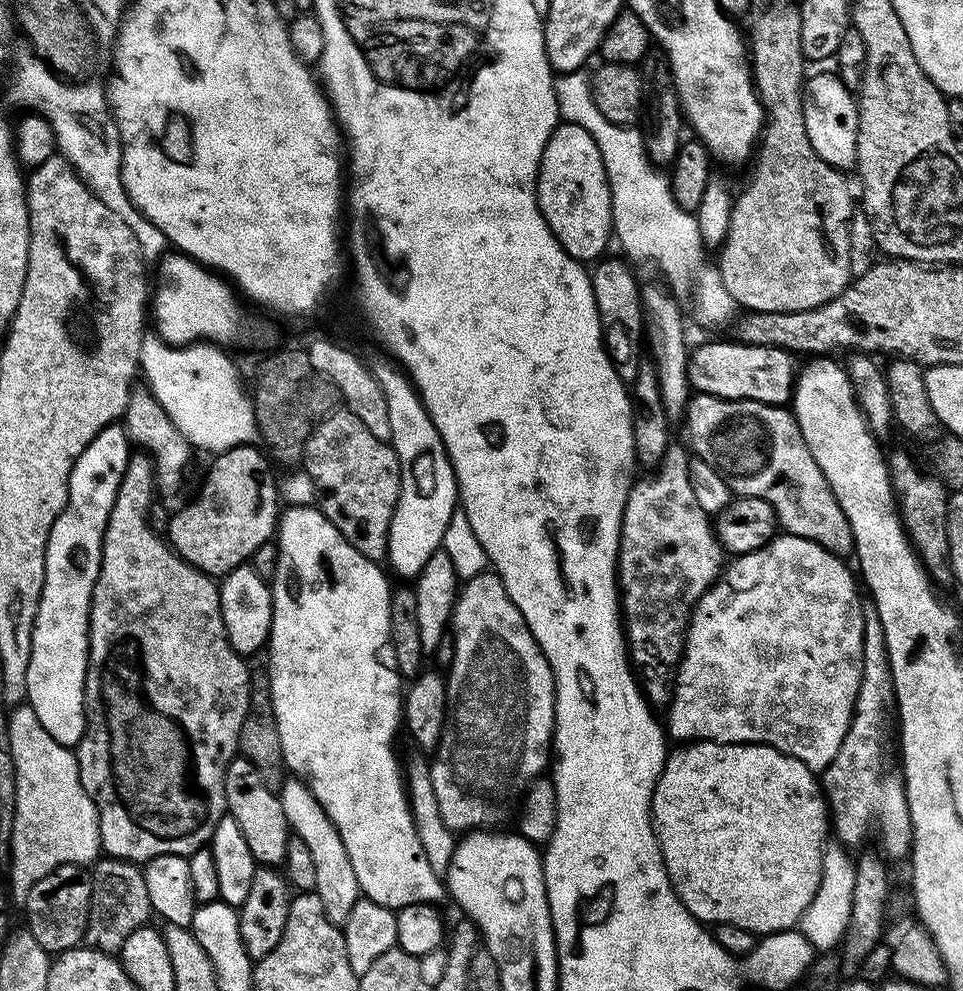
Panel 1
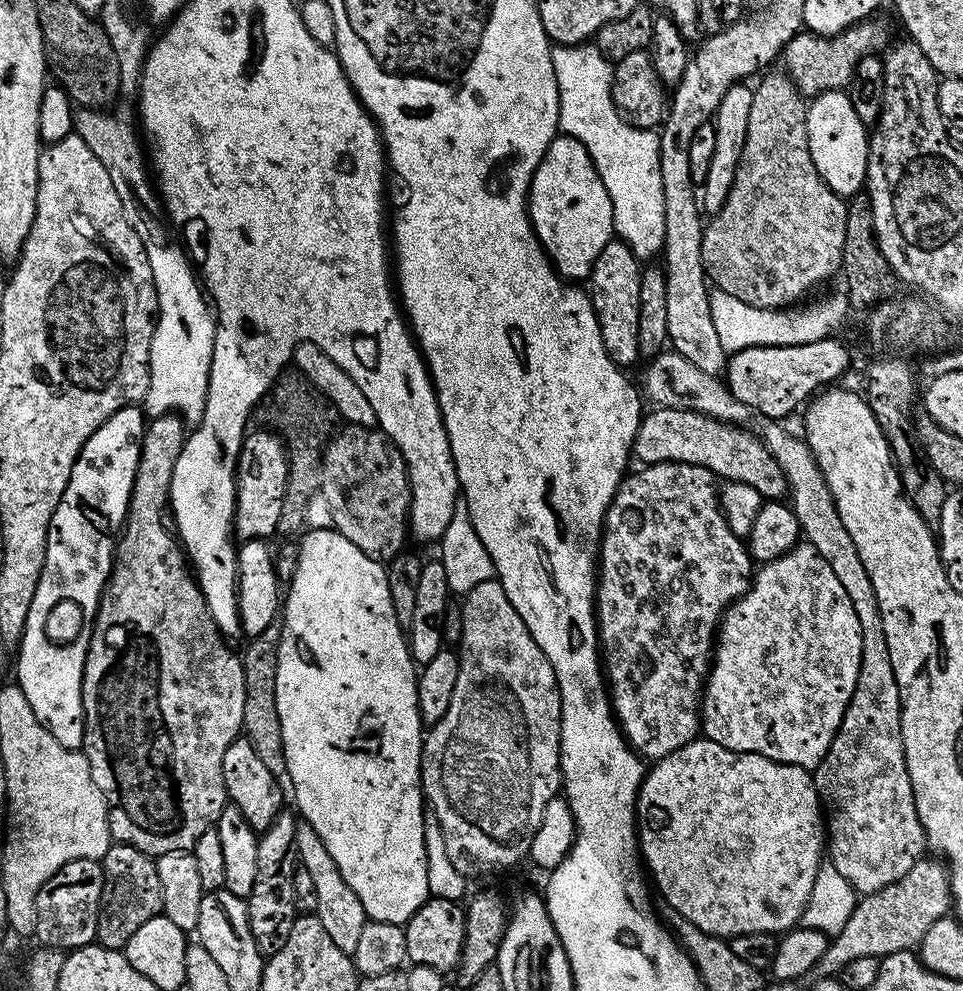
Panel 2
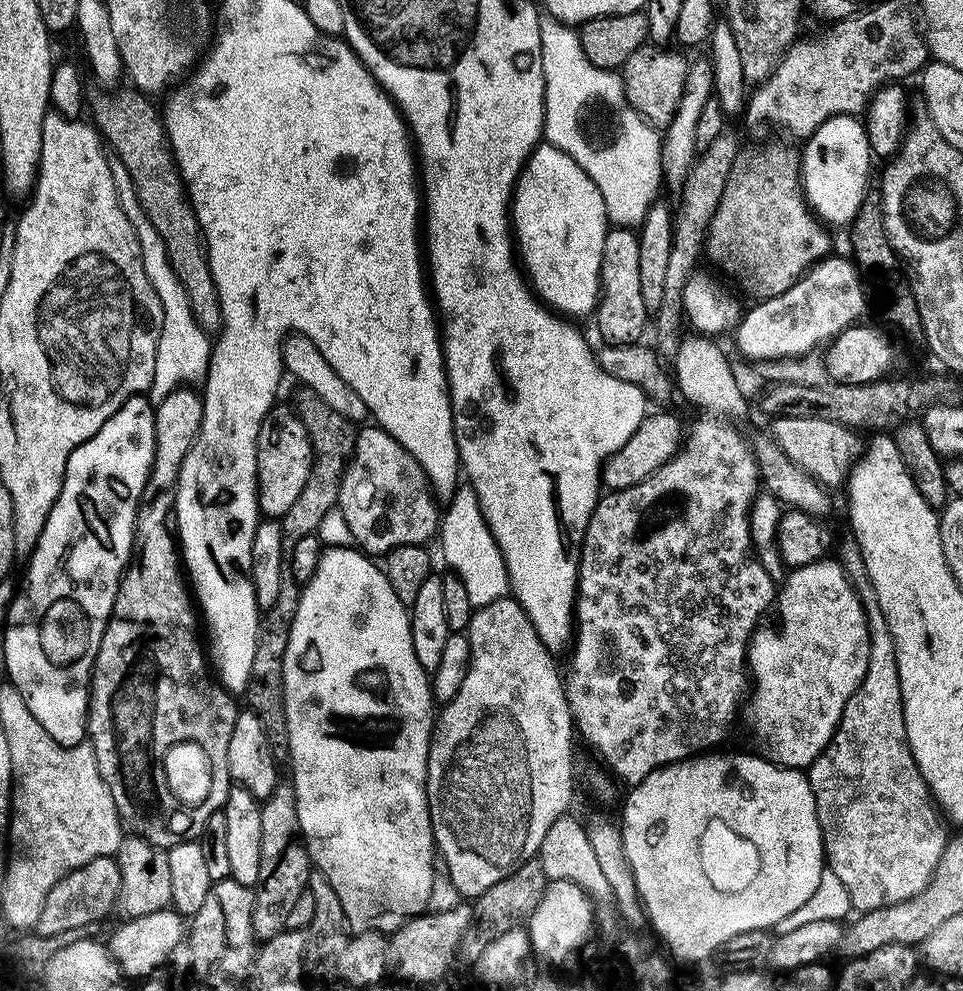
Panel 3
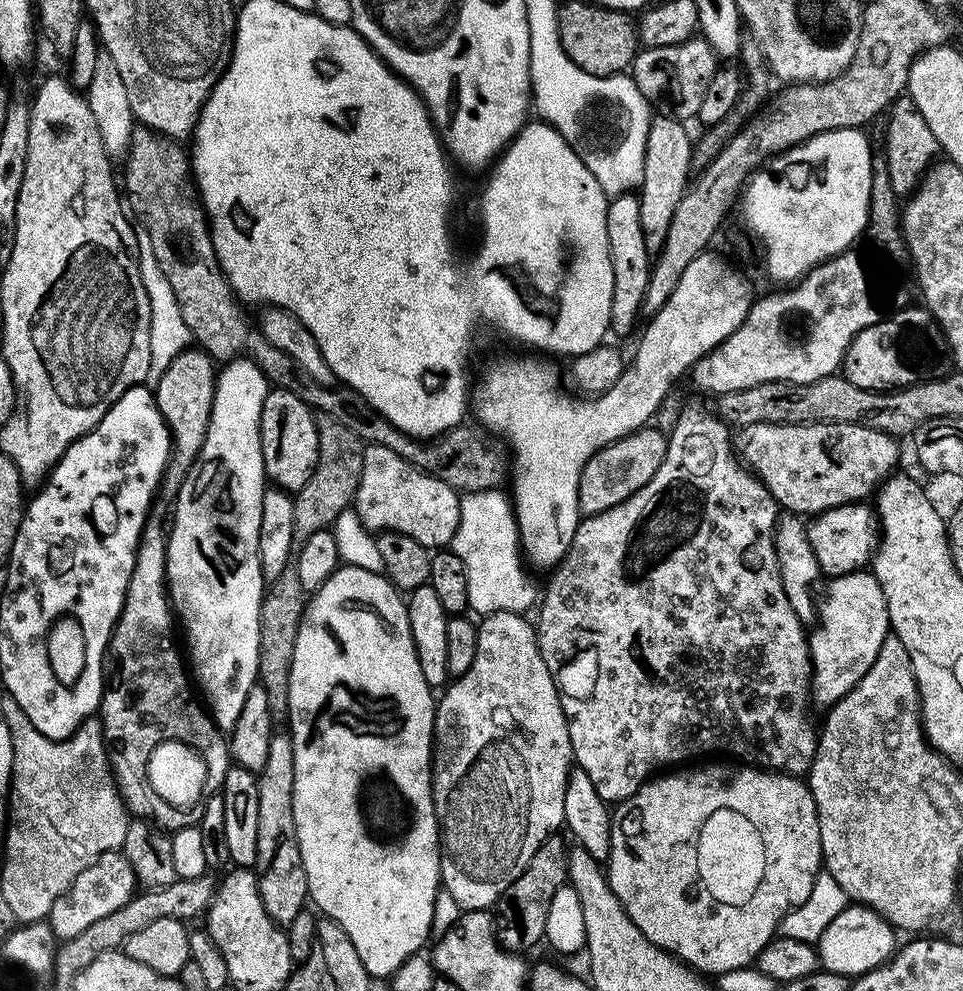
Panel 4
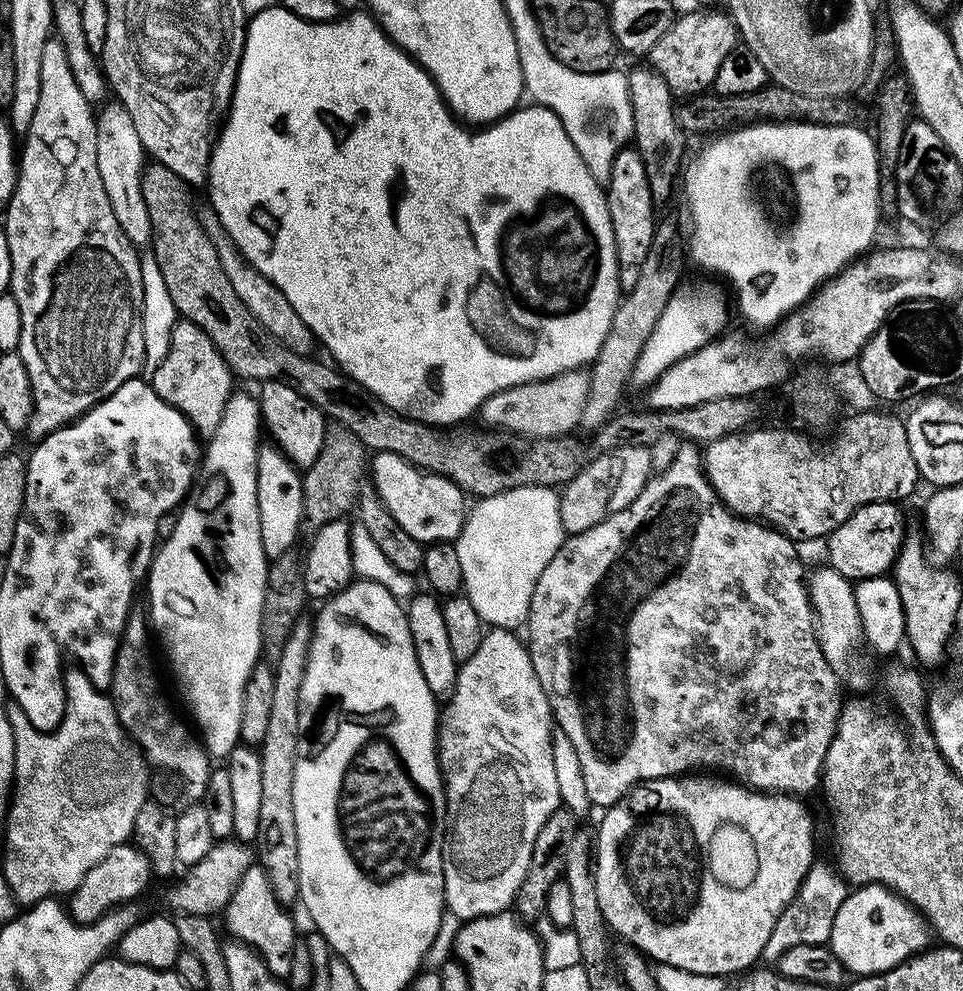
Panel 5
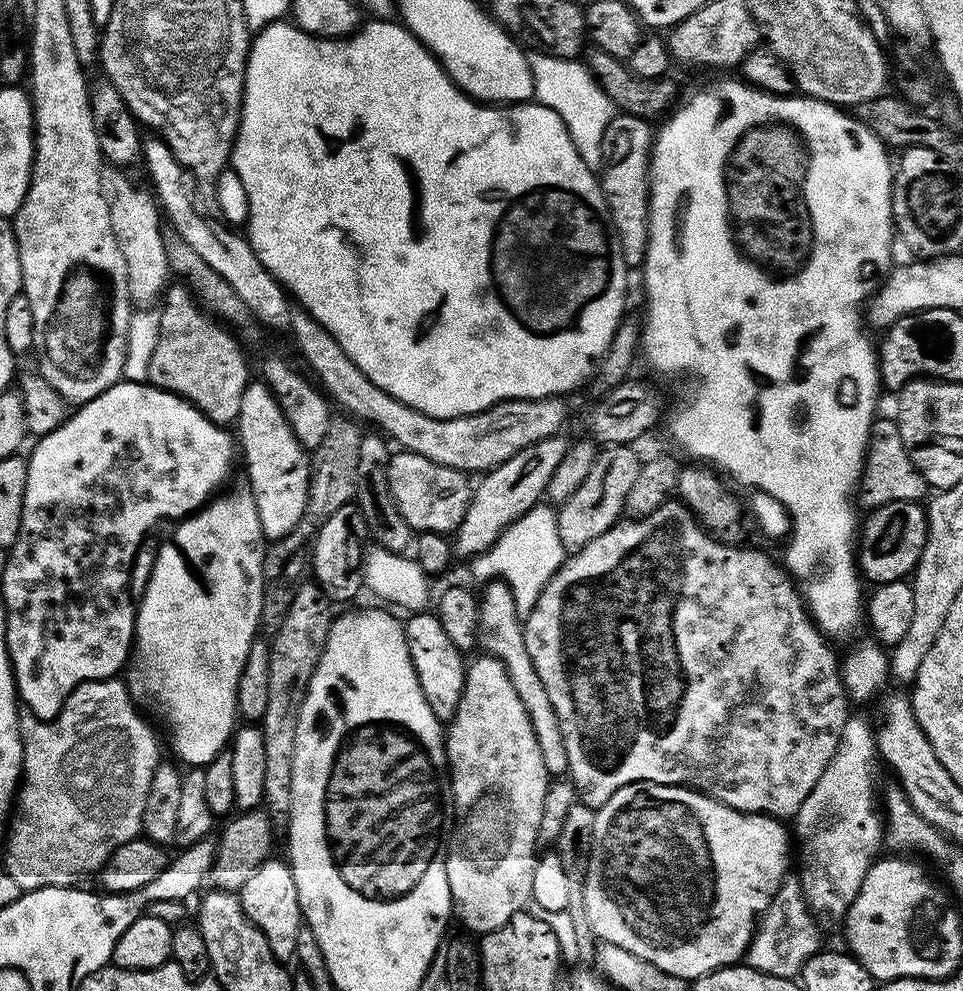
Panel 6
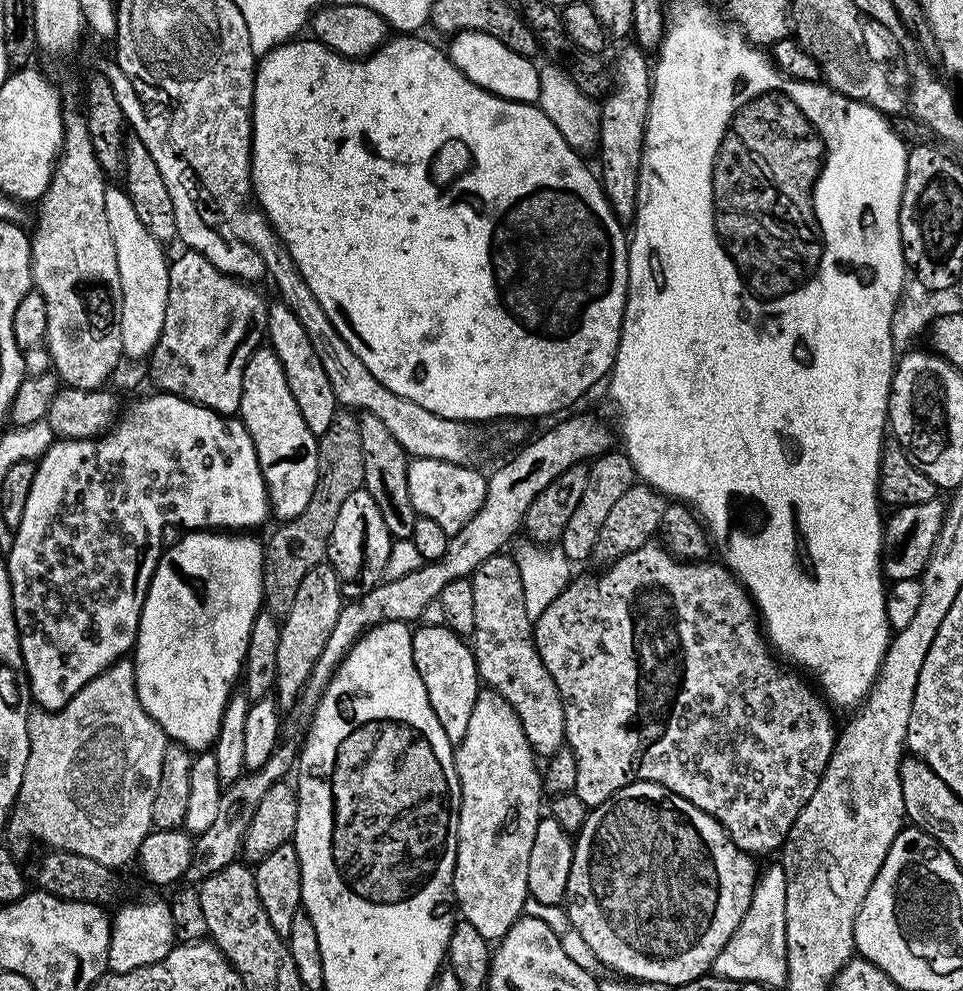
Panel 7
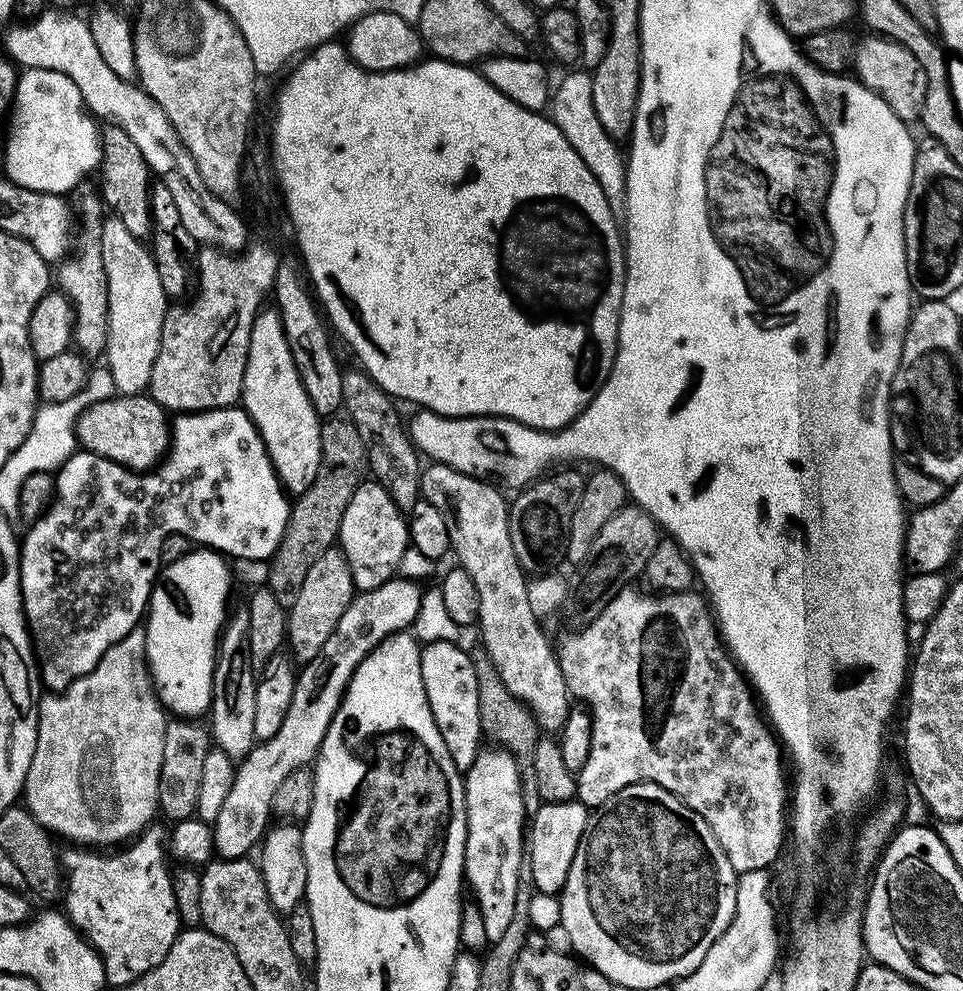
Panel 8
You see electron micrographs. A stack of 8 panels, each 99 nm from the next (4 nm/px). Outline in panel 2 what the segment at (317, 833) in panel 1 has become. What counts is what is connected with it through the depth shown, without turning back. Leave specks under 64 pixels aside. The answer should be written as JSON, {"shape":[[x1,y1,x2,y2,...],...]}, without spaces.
{"shape":[[305,822,297,823,296,826,296,855,306,874,310,874,314,890,318,894,318,906,314,914,322,922,326,934,330,934,330,939,337,944,338,950,352,953,354,946,358,946,358,938,362,935,362,926,366,922,358,894,354,894,354,890,350,890,346,884,346,878,342,878,334,858,330,858,330,850,322,846,322,838,318,838,316,831]]}

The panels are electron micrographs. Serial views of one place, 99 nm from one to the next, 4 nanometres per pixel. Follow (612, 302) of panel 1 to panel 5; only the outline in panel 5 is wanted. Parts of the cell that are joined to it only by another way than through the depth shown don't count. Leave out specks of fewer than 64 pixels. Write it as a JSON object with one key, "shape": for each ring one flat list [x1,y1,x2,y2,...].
{"shape":[[625,146,621,148,620,153,614,158,610,178,606,185,606,195,610,210,610,226,614,226,614,246,618,258,618,282,624,292,630,292,638,283,642,262,646,262,646,258,652,252,652,243,658,227,658,221,656,221,658,204,652,198,646,166,635,147]]}

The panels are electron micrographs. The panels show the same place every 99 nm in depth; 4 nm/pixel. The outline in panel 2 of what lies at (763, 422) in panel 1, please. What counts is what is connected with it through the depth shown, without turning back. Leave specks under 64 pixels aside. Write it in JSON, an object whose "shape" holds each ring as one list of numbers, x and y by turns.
{"shape":[[653,407,651,411,649,416,647,413,641,419,640,429,636,432,634,456,641,460,641,465,677,460,709,468,721,481,733,480,754,486,764,498,780,498,788,492,788,479,755,431,728,424,725,420,715,420,701,412,691,412,689,408]]}

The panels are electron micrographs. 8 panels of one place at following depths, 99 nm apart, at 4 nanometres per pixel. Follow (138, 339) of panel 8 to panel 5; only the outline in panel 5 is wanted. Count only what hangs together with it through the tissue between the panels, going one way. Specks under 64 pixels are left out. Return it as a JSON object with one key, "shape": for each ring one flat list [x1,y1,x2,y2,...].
{"shape":[[108,102,99,109,96,117,96,153,98,154,98,174,102,174,102,186,106,186,106,198,110,198,110,206,114,206,114,218,118,218,118,226,122,226,122,234,132,245,147,245,152,239,150,214,146,214,146,198,142,198,142,174,146,167,146,153,142,146,142,138,138,138,138,130,134,130,134,122,130,114,118,102]]}

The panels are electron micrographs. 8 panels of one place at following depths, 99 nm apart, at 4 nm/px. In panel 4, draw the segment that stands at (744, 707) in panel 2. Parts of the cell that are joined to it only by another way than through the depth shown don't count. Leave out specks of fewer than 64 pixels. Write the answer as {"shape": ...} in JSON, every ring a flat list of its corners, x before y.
{"shape":[[861,570,845,576,833,576,827,581,824,601,818,604,818,623,808,636,812,655,812,686,810,696,823,706,836,704,870,670,878,649,890,635,888,607,882,586,871,571]]}

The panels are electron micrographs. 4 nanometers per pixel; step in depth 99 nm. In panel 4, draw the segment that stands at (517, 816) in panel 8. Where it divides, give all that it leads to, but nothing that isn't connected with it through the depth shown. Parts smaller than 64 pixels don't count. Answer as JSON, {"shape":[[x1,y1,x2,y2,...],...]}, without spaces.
{"shape":[[496,612,485,615,478,624,478,654,474,654,474,666,470,666,470,670,466,670,464,676,457,676,443,689,442,695,439,697,436,706,436,723,434,725,434,739,432,741,432,797,434,798,434,810,436,811,436,820,440,824,440,882,442,888,450,892,458,906,466,912,478,912,488,910,493,907,507,892,508,887,514,883,521,874,528,869,530,858,534,858,534,854,538,850,538,846,542,846,542,842,550,835,553,835,564,823,564,799,566,798,566,782,568,774,574,767,574,757,572,754,572,743,570,742,570,734,568,733,568,723,564,717,564,711,560,705,560,692,556,688,554,678,550,674,550,670,546,666,546,662,540,653,540,647,536,641,536,630,531,619,527,620,527,615,519,612]]}

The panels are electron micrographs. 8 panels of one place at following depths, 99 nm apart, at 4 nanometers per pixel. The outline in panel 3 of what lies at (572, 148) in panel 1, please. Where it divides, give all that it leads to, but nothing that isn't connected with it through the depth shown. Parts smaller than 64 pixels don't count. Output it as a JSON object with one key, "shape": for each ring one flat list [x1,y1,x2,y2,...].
{"shape":[[537,144,536,149,528,155,528,161,516,180,516,189,512,191,510,231,519,263,533,293,553,312,568,318,591,317,595,313,596,302,600,298,602,246,609,227,602,194,598,194,598,186,594,186,586,170,582,170,582,166,578,166,570,154,558,150,553,144]]}

